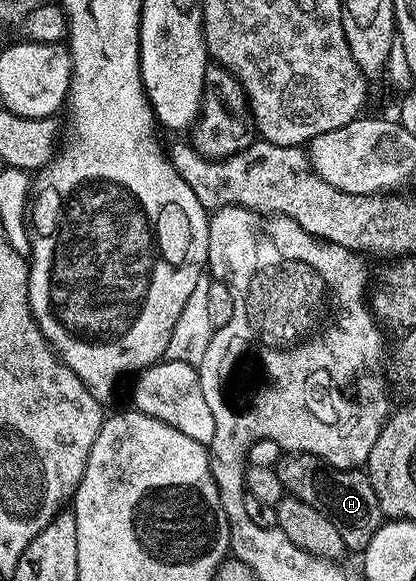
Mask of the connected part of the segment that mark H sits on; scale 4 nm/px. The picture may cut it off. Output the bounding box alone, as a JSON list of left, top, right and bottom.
[277,452,383,551]

